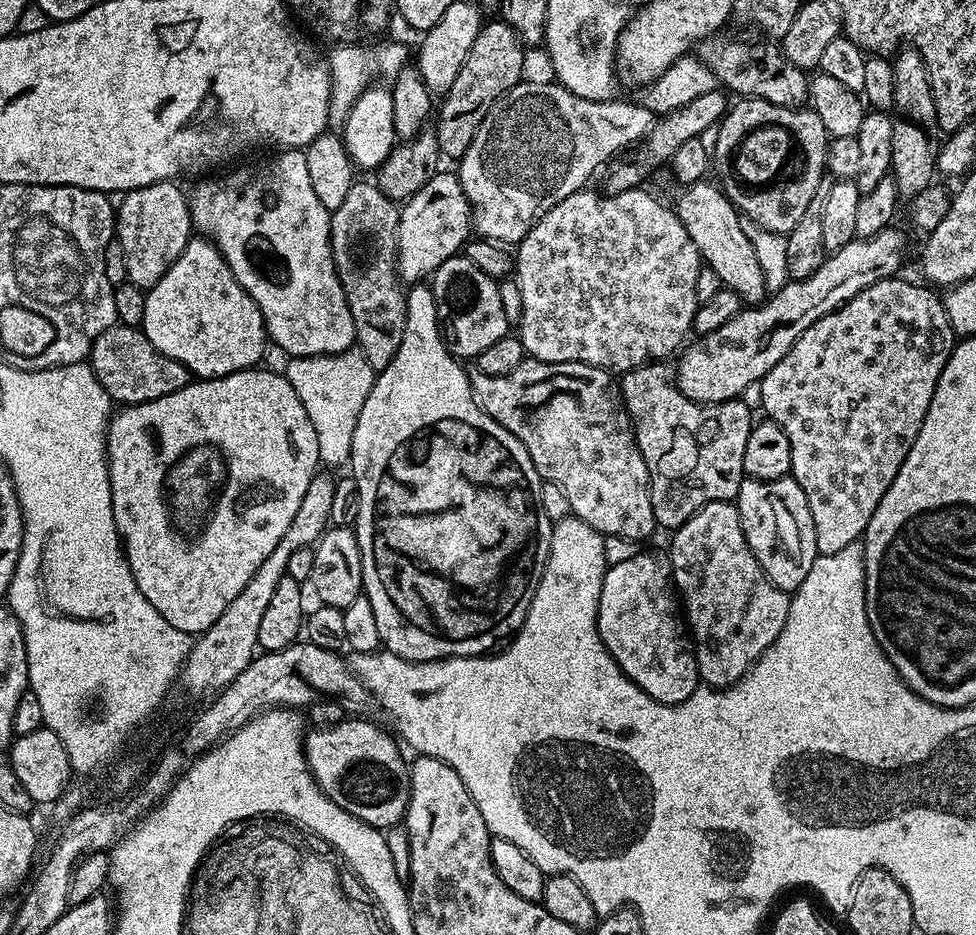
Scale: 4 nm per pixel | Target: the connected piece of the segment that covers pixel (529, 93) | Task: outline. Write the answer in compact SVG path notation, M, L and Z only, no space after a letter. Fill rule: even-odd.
M559 82L551 83L515 84L486 114L478 134L474 134L474 142L470 142L470 150L458 161L460 185L472 205L472 226L477 237L504 246L519 245L539 217L562 198L581 191L600 167L603 169L617 154L639 145L654 130L658 116L644 103L622 98L591 101L578 97Z

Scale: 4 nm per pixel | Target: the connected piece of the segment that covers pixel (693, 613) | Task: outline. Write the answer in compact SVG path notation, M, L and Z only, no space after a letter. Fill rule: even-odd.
M731 500L703 504L671 536L672 549L667 549L666 555L672 565L672 583L682 601L682 612L690 629L701 681L709 688L731 688L776 641L778 634L782 634L782 626L786 626L790 614L789 593L768 581L768 575L746 542L740 515Z

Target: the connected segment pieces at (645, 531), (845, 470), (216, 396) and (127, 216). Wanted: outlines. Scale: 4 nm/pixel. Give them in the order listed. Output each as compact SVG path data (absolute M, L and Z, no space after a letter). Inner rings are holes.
M526 358L522 362L522 366L510 370L510 374L501 374L498 378L494 378L490 374L482 374L482 370L478 370L475 366L469 367L467 373L470 390L472 391L472 396L478 402L478 406L486 415L494 418L494 422L498 422L503 428L510 430L510 434L514 434L514 438L518 438L518 442L522 442L522 446L526 446L526 450L538 470L541 481L558 486L564 491L566 498L570 498L573 516L577 516L579 520L586 522L591 528L598 530L604 536L621 536L637 542L643 542L652 531L657 531L658 525L654 518L652 503L650 502L648 467L636 445L636 434L632 431L632 420L628 417L624 400L620 396L620 385L617 377L609 369L595 368L582 362L554 362L553 364L547 364L541 360Z
M893 278L874 282L866 290L859 292L850 302L842 307L834 309L830 314L818 318L794 346L760 380L761 404L763 415L772 420L782 430L786 430L786 438L790 438L790 458L792 459L791 477L802 486L802 494L806 494L806 502L810 502L810 518L814 518L814 530L816 531L816 550L821 556L834 554L843 550L846 546L857 543L863 537L866 526L878 510L878 502L882 502L882 494L890 490L898 470L902 470L902 462L906 462L906 454L910 454L910 446L914 446L914 438L918 438L918 430L922 430L922 422L926 418L926 410L930 410L930 398L934 398L934 390L938 386L938 378L942 378L942 370L950 358L953 348L958 343L958 336L952 331L950 318L944 309L943 299L935 296L931 287L923 283L911 284L908 280Z
M260 366L247 368L214 380L193 379L182 390L174 390L174 394L166 394L162 398L154 398L154 402L121 407L108 421L106 459L110 474L110 494L116 533L120 536L124 556L134 574L138 590L146 594L150 606L154 606L154 610L158 610L158 614L162 614L162 618L166 618L170 626L189 634L199 634L214 626L214 622L218 622L218 614L222 614L222 610L226 610L226 606L230 606L230 602L238 598L242 586L250 582L254 570L258 570L258 566L266 562L266 557L274 551L274 546L278 546L282 534L286 534L298 506L302 506L302 498L306 495L310 482L318 475L322 464L314 425L299 401L294 386L279 371L263 372L262 369Z
M159 180L157 184L133 188L124 193L122 206L115 209L114 236L120 241L122 254L126 254L127 283L145 290L154 287L193 239L190 200L178 185L170 180Z

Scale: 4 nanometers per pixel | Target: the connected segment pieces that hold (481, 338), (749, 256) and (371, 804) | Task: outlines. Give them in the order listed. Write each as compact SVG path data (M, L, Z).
M457 254L446 258L446 262L432 272L430 287L444 345L452 351L453 356L474 358L492 343L498 342L498 338L509 335L510 325L506 310L502 310L499 283L492 280L490 274L482 274L482 270L478 270L468 256Z
M708 183L687 185L680 201L674 204L675 214L686 226L686 234L690 234L694 246L698 246L701 261L718 274L721 285L738 293L745 305L755 306L766 296L762 266L758 266L754 246L750 246L750 238L746 238L740 225L741 213L715 183Z
M345 718L342 723L329 728L316 728L312 733L309 731L303 737L304 757L308 760L313 780L335 804L370 826L388 830L391 824L399 825L403 821L404 811L408 808L408 799L412 793L408 777L410 768L406 760L404 764L401 745L395 739L392 741L378 725L370 721L368 718Z

